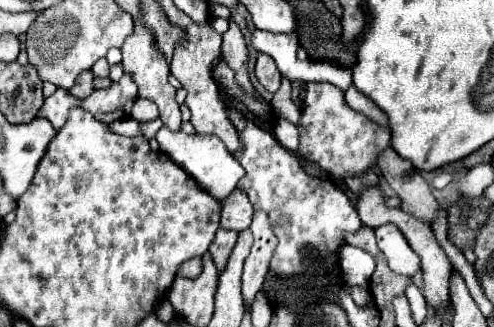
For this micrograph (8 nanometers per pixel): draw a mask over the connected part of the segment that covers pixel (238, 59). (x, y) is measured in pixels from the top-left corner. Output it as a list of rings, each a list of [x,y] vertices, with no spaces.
[[[232,18],[228,20],[228,30],[224,32],[222,58],[236,72],[236,82],[246,90],[246,94],[254,94],[256,90],[252,88],[248,80],[248,48],[246,48],[246,42],[238,24]]]

